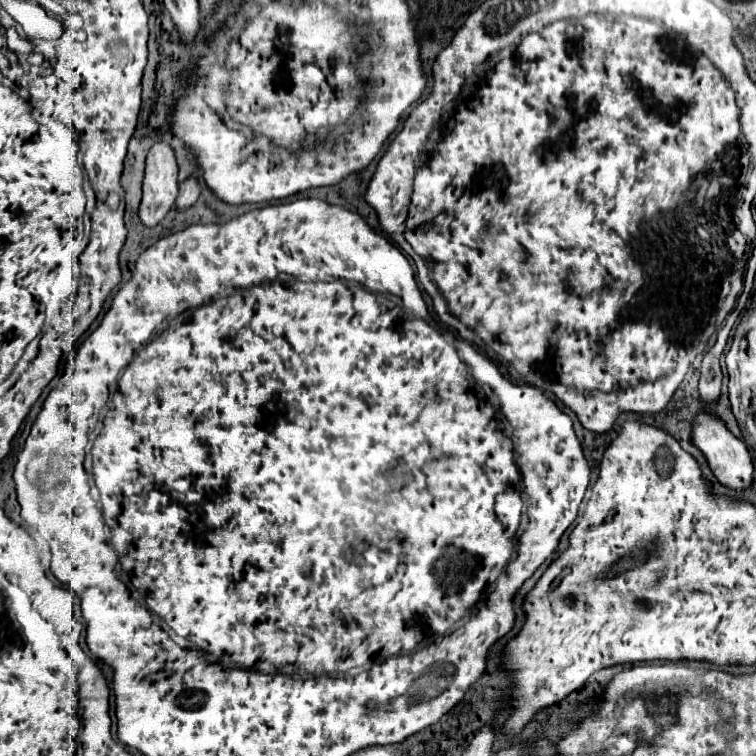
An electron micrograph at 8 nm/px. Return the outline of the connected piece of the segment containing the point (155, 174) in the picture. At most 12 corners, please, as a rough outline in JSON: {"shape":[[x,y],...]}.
{"shape":[[166,142],[146,158],[138,216],[152,228],[178,194],[178,166]]}

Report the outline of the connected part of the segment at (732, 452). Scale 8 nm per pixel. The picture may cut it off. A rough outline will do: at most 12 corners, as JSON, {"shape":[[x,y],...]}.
{"shape":[[712,414],[694,418],[692,438],[720,484],[752,486],[752,458]]}

